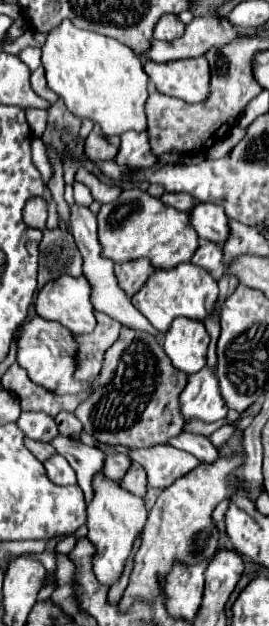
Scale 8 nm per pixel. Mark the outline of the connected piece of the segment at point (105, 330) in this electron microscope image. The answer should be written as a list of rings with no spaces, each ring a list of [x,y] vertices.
[[[98,313],[96,317],[98,317],[98,325],[94,333],[76,337],[80,345],[80,353],[78,353],[78,371],[74,377],[80,381],[86,381],[100,373],[104,353],[118,339],[118,331],[122,327],[118,321],[114,321],[112,317],[106,317],[104,313]]]

